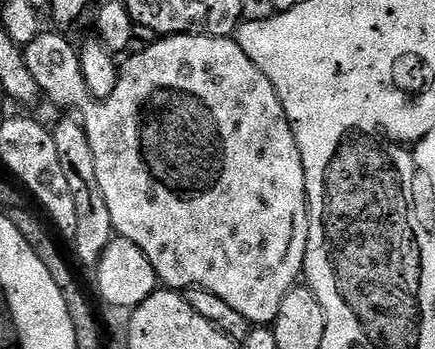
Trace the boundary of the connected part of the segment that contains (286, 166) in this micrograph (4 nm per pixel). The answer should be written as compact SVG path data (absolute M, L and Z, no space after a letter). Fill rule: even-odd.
M40 31L39 36L23 48L25 66L29 66L29 74L33 74L42 95L46 99L48 96L57 107L75 108L78 104L87 103L83 108L81 123L87 131L89 150L93 150L97 186L101 186L101 194L105 194L105 206L109 206L112 229L133 242L133 246L137 246L137 250L149 258L160 285L171 290L209 290L209 294L217 294L217 298L221 298L226 305L233 306L233 310L237 310L237 314L241 314L241 318L253 326L274 325L281 310L281 302L285 302L285 294L289 294L303 276L303 263L309 242L309 214L301 150L297 150L297 138L293 138L293 130L281 106L281 98L277 98L273 82L269 82L269 78L265 78L265 74L253 66L249 54L241 50L238 39L225 36L164 36L148 44L138 56L122 61L119 81L117 86L113 86L113 94L109 94L109 98L101 102L88 102L87 88L83 84L79 65L79 52L65 37L58 36L63 34L55 32Z

